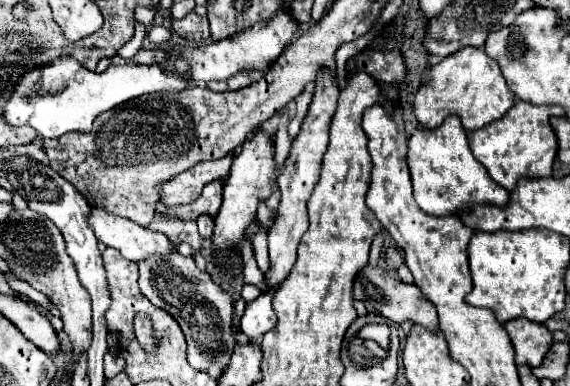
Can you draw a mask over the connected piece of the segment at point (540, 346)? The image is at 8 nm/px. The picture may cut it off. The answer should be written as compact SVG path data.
M514 318L504 324L514 350L516 350L516 364L538 366L546 356L546 350L552 346L552 332L544 324L530 322L526 318Z

